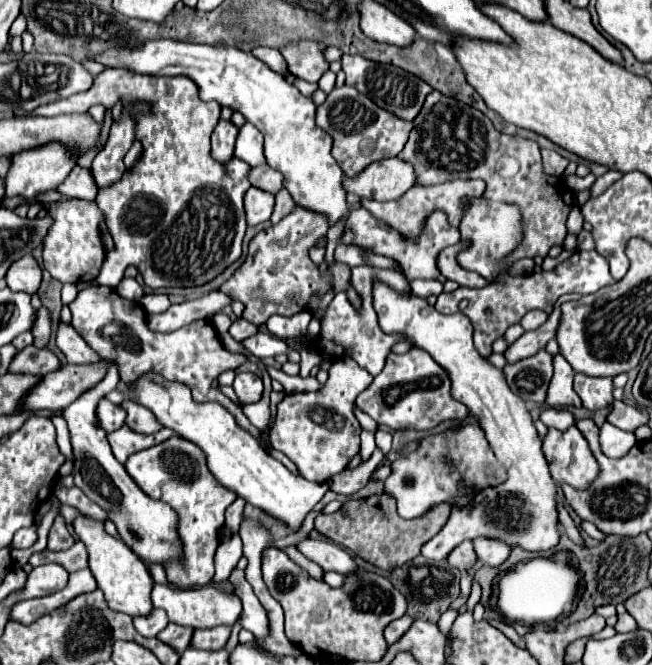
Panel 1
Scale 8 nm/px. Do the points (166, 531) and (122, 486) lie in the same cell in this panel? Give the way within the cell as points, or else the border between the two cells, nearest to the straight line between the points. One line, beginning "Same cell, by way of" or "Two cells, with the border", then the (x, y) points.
Same cell, by way of (140, 512)

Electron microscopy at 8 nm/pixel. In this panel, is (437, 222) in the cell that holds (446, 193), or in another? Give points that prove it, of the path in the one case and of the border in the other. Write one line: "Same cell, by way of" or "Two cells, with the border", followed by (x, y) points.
Two cells, with the border (383, 221), (390, 227), (396, 228), (409, 240), (418, 238), (422, 234), (425, 220), (437, 210), (446, 213), (450, 225), (457, 228)

